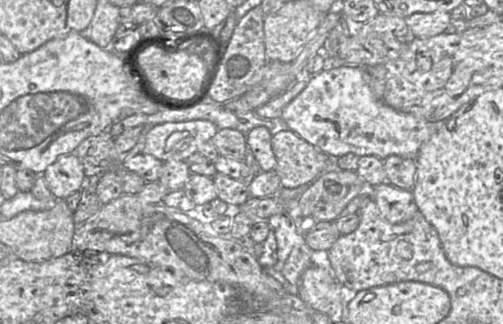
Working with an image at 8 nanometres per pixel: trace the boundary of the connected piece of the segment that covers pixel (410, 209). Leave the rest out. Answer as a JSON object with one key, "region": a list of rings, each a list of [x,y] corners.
{"region":[[[388,182],[371,189],[381,214],[391,224],[406,222],[419,213],[411,190],[397,188]]]}

